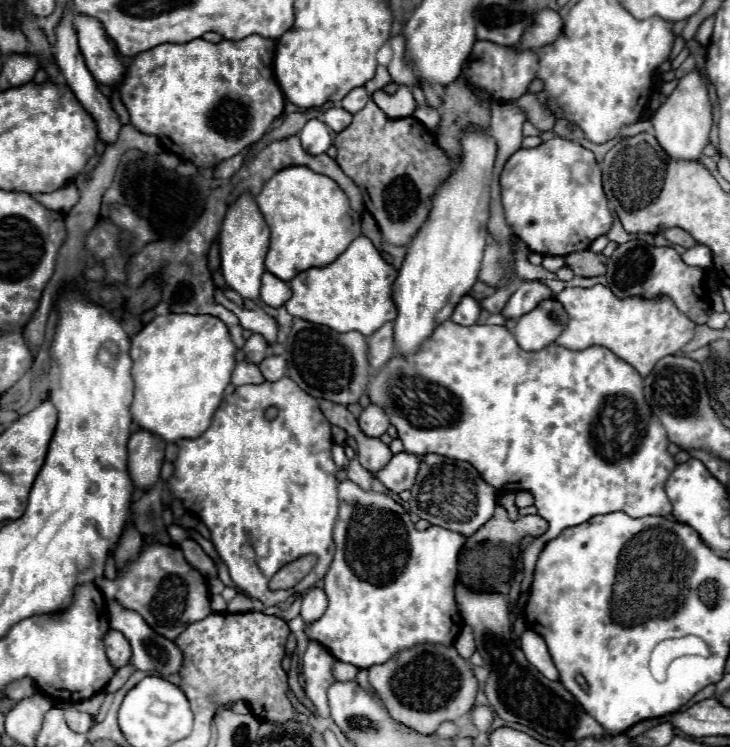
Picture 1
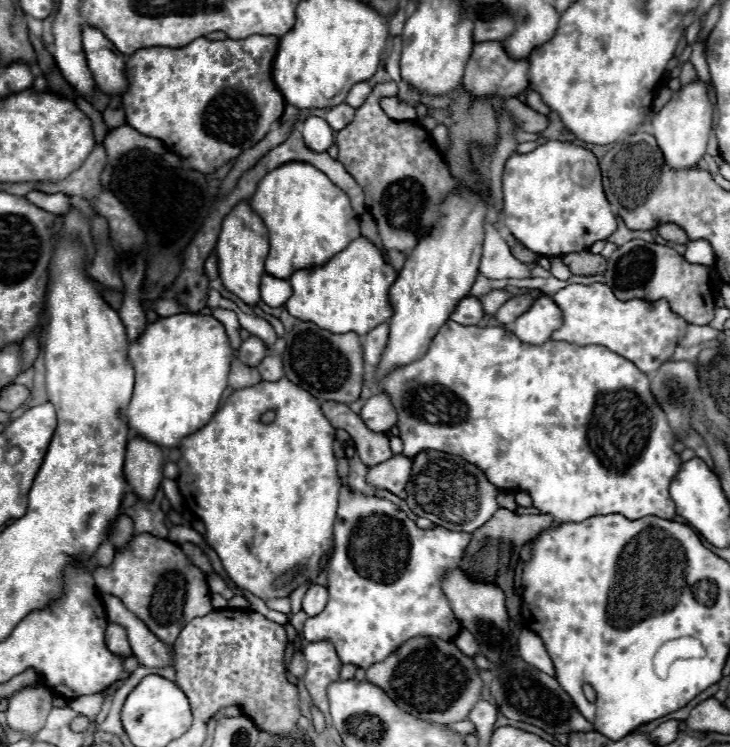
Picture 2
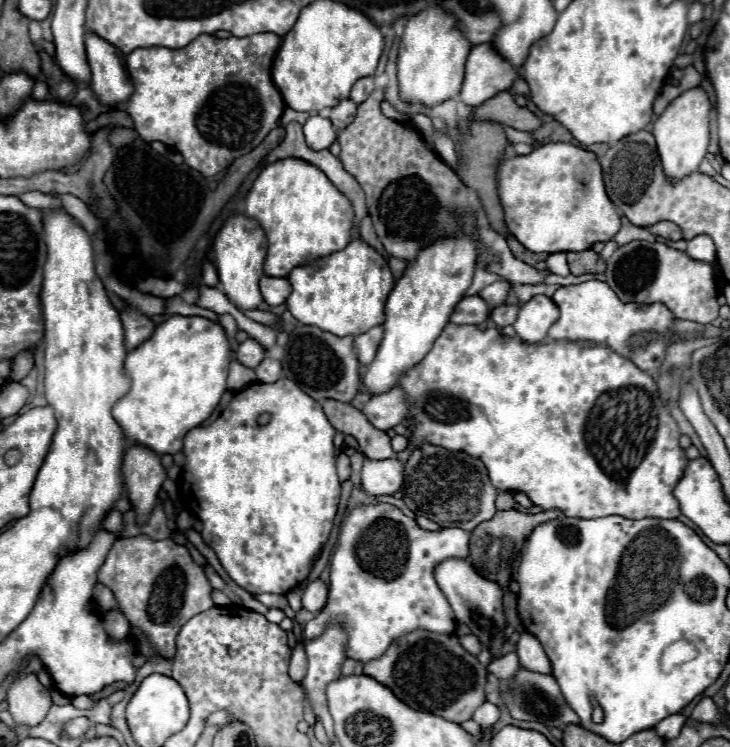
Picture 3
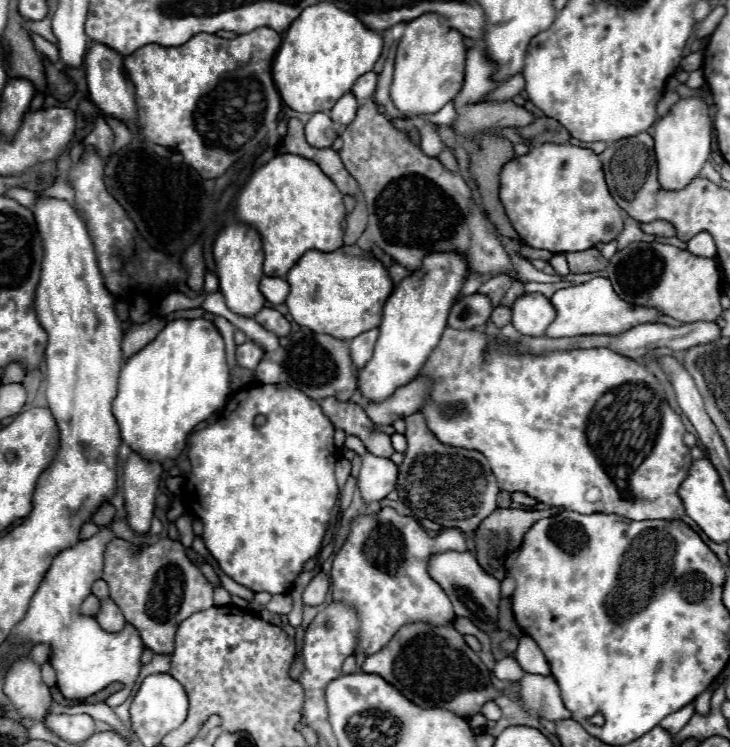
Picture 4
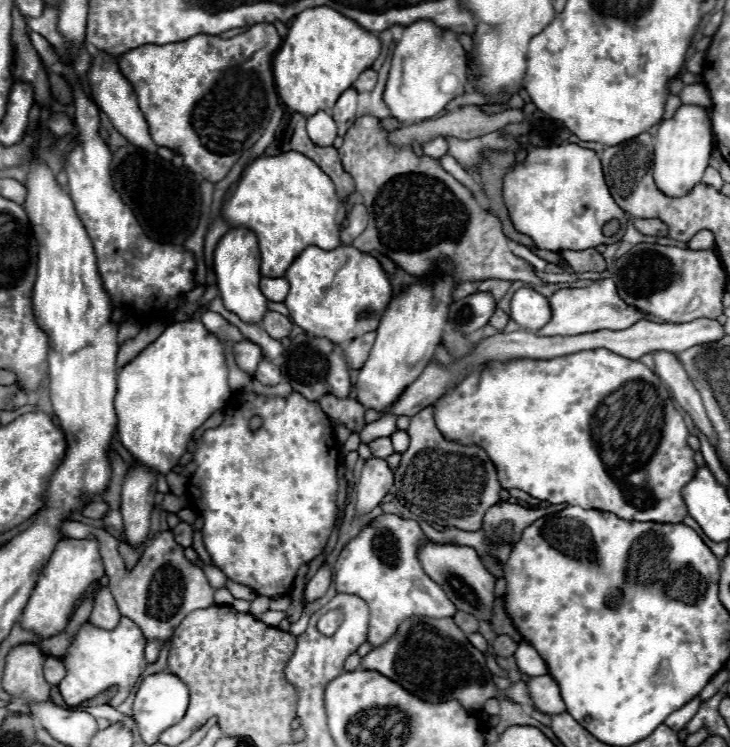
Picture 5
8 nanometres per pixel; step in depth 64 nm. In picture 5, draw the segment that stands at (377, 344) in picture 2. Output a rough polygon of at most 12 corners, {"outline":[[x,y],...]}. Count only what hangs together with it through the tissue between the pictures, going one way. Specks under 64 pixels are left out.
{"outline":[[366,332],[344,346],[352,368],[362,368],[376,332]]}

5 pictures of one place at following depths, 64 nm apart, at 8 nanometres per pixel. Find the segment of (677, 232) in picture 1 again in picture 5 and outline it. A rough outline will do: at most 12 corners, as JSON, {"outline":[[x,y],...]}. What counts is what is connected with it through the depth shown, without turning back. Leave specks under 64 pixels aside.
{"outline":[[634,218],[638,232],[666,236],[668,226],[656,218]]}

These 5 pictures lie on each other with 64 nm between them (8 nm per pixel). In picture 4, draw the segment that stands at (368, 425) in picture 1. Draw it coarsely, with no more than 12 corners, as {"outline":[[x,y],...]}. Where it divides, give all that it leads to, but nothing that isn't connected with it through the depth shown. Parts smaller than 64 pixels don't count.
{"outline":[[424,378],[404,384],[386,400],[370,402],[366,414],[378,426],[418,412]]}

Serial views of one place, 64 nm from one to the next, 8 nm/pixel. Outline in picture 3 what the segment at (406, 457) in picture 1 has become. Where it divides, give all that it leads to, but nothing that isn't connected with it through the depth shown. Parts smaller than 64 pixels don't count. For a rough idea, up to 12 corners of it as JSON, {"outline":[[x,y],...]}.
{"outline":[[364,456],[361,481],[372,496],[394,494],[404,462]]}

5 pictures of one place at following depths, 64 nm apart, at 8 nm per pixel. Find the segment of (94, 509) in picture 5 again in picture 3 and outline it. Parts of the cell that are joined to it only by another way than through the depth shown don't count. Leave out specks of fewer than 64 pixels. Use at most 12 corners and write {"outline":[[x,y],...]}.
{"outline":[[116,510],[108,512],[102,522],[116,538],[124,530],[122,514]]}

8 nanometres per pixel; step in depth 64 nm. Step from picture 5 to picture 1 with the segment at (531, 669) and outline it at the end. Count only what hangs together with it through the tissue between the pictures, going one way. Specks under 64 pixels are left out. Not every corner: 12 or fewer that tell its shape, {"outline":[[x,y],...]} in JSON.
{"outline":[[532,630],[520,636],[528,662],[558,680],[546,642]]}

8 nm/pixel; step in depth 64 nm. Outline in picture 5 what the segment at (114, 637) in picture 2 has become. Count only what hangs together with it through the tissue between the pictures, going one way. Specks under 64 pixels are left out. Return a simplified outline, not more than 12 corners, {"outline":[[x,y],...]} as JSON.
{"outline":[[108,588],[96,594],[90,622],[112,630],[120,622],[118,606]]}

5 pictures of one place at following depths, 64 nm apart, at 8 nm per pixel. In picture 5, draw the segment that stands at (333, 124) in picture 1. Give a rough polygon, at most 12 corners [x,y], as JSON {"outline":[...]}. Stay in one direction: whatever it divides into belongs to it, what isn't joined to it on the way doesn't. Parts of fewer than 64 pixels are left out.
{"outline":[[348,88],[332,108],[336,122],[356,116],[358,92]]}

